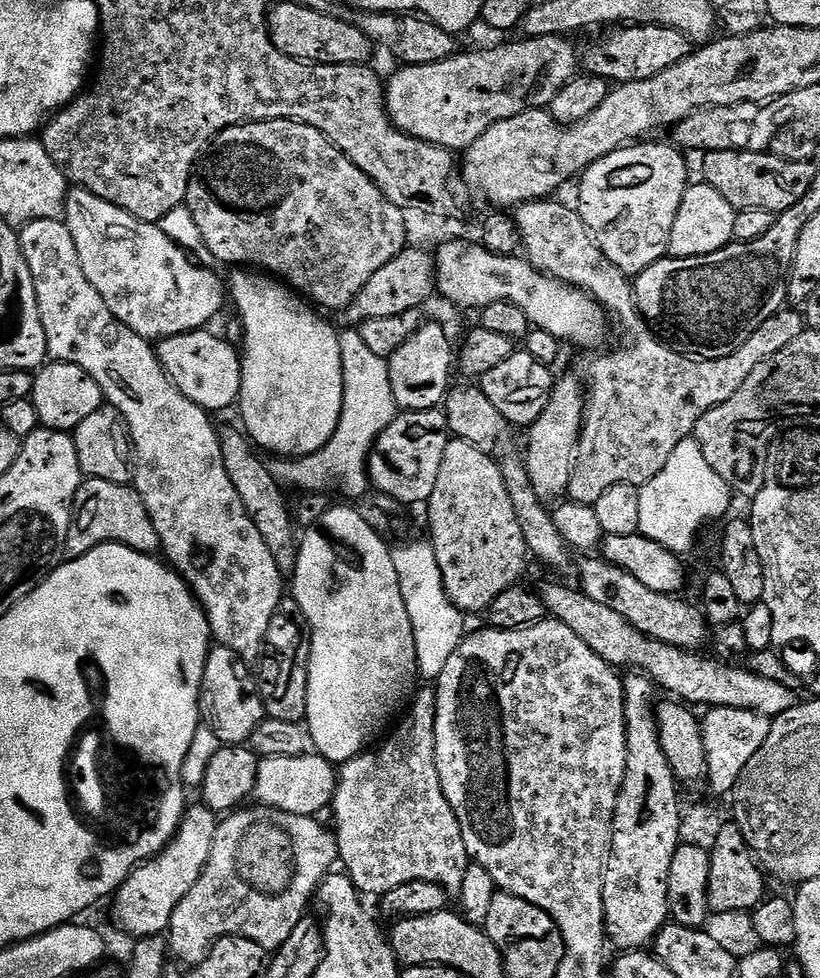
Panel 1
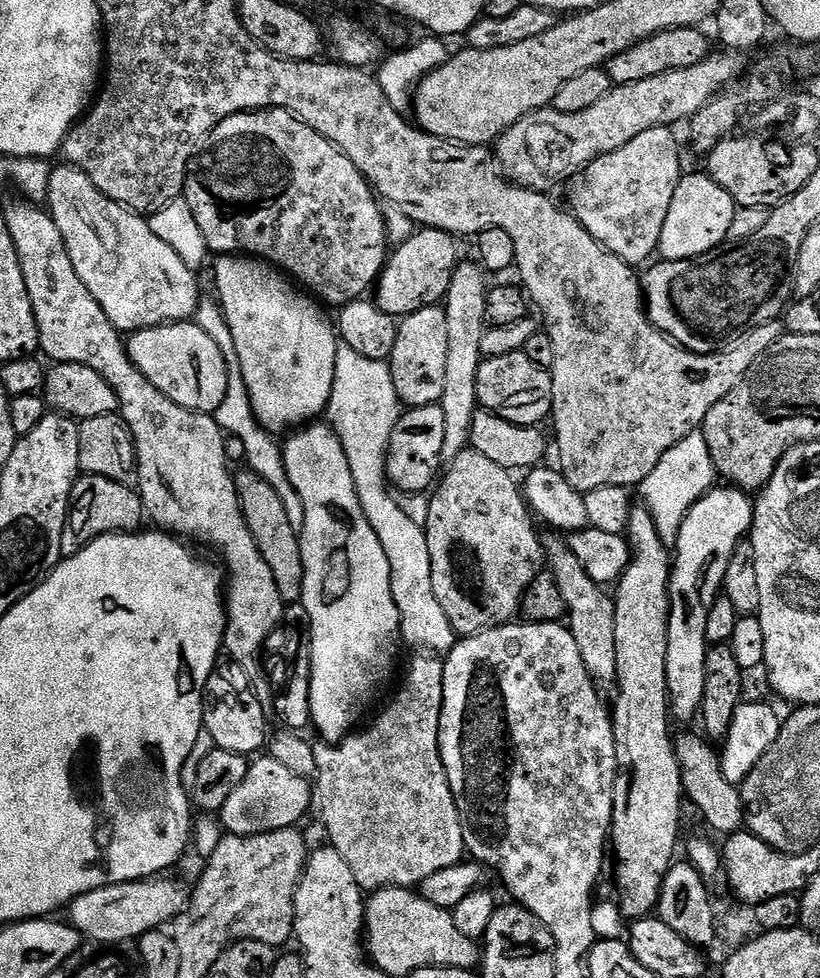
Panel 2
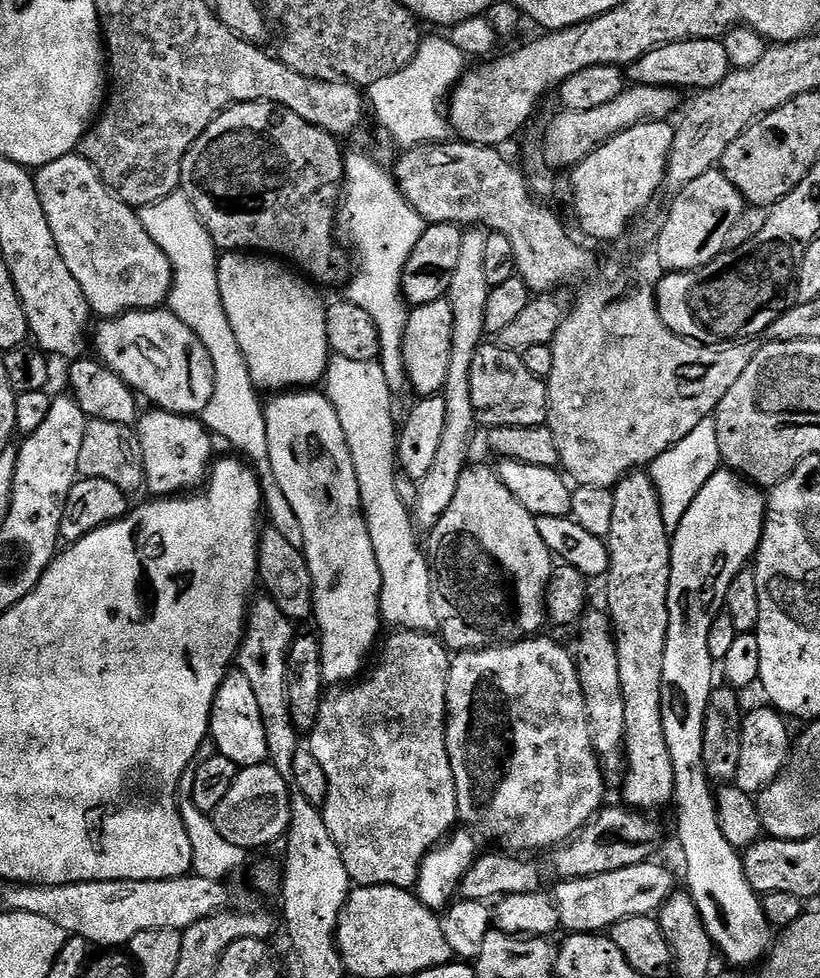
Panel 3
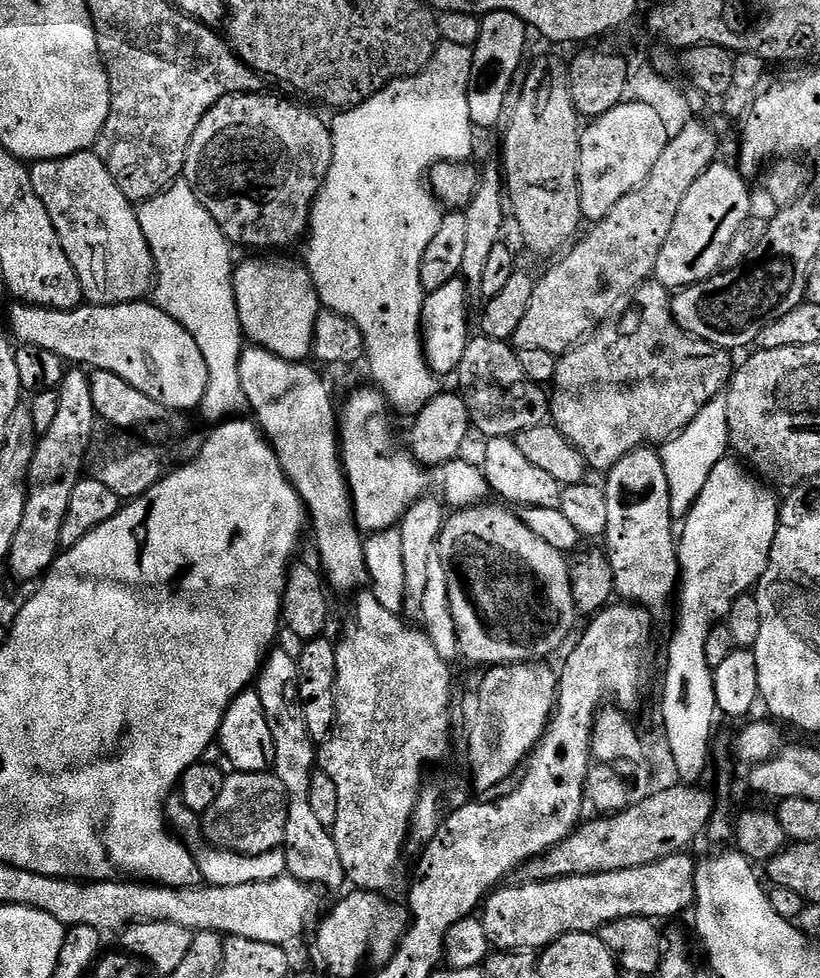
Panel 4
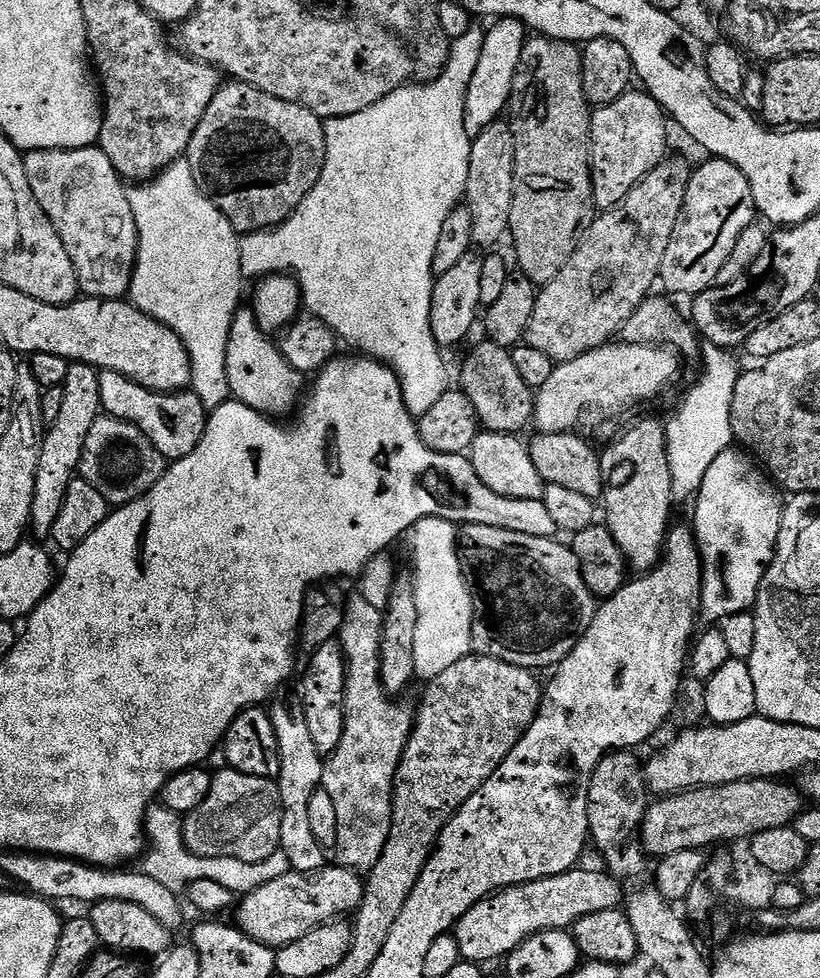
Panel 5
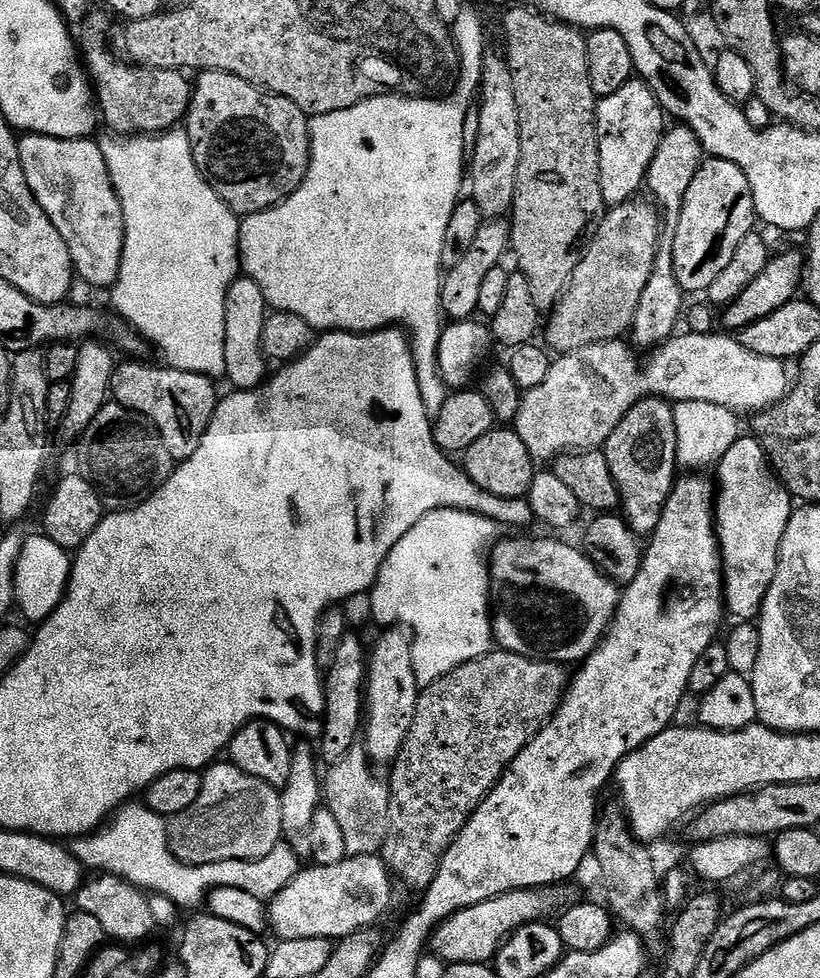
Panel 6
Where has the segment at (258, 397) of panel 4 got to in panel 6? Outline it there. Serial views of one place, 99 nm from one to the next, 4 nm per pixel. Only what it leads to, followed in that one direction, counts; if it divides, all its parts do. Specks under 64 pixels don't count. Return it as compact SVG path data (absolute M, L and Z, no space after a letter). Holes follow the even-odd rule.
M241 275L226 294L226 366L224 376L236 390L258 388L266 379L266 361L260 348L266 319L266 305L258 282Z

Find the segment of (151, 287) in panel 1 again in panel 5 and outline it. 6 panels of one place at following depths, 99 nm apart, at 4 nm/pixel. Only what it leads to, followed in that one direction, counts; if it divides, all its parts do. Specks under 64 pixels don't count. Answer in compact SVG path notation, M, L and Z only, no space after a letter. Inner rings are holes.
M99 146L90 148L66 148L64 150L34 150L24 156L26 178L30 178L30 190L38 198L38 206L54 222L70 262L74 262L76 277L80 279L80 291L85 297L97 300L118 300L128 296L138 254L138 226L134 222L134 210L130 210L130 198L125 181L114 170L110 158Z

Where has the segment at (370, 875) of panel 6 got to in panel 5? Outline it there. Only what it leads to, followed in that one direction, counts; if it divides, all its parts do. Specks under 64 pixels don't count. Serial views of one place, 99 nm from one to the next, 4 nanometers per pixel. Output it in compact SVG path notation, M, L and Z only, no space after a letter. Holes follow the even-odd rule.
M325 866L319 872L307 874L290 870L285 876L274 878L274 882L266 882L266 886L247 893L235 909L235 923L250 938L279 950L290 942L298 942L302 934L310 934L319 924L347 917L344 916L347 912L355 913L364 901L365 885L350 868Z

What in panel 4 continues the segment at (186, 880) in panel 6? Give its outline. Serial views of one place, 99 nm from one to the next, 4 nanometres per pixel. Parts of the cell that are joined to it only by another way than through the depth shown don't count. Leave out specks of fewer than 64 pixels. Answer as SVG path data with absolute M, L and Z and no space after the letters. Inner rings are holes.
M179 794L168 797L164 806L164 815L171 831L187 846L188 853L194 858L201 877L208 884L214 886L246 886L250 882L273 880L285 875L288 871L288 863L283 847L270 850L266 854L243 856L241 852L228 852L225 848L218 848L209 844L204 839L201 817L194 810L190 810L190 806L186 806L186 802L182 802Z

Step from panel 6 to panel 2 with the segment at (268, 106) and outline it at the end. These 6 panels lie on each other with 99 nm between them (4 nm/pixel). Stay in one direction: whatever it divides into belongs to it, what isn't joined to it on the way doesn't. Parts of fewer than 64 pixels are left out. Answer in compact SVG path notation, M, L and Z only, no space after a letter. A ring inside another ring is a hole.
M262 108L258 112L239 112L222 121L209 134L206 147L193 160L192 166L188 170L188 177L184 179L182 198L190 206L190 214L194 214L194 222L198 222L198 230L202 230L202 238L206 238L209 253L243 254L259 258L279 268L297 285L303 286L317 301L323 302L325 305L343 306L349 304L351 300L361 299L367 293L364 291L368 287L369 291L379 281L380 274L384 271L386 257L390 252L385 209L380 209L381 201L372 185L358 170L358 166L354 166L354 162L350 162L350 158L346 158L346 154L342 154L342 150L338 150L338 146L334 146L334 142L322 138L322 134L318 134L310 126L303 124L297 116L293 116L291 112L281 108Z

